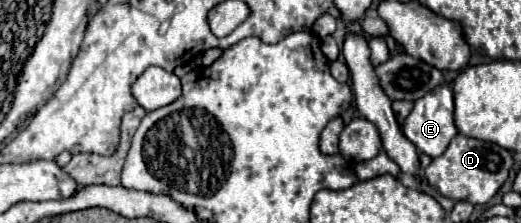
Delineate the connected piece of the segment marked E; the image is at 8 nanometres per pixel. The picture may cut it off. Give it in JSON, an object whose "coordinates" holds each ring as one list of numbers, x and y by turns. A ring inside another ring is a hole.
{"coordinates":[[437,86,423,98,415,100,415,106,403,124,403,134,427,156,441,156,457,134,451,88]]}

